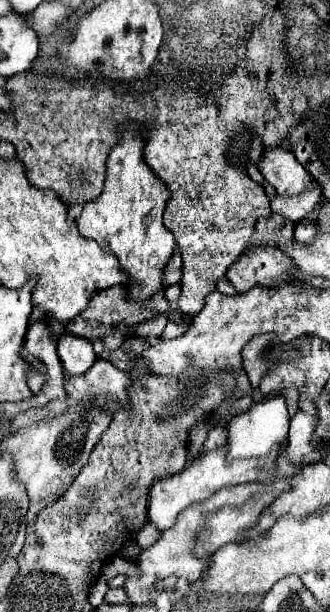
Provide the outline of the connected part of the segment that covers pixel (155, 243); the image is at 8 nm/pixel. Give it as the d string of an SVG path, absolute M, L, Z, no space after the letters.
M134 126L122 132L120 142L112 148L106 162L106 182L102 194L94 202L86 202L78 218L78 230L84 238L96 240L106 252L114 254L122 270L130 276L128 294L132 300L144 302L164 290L164 268L176 250L174 236L164 228L162 214L170 190L156 180L142 160L142 136Z

